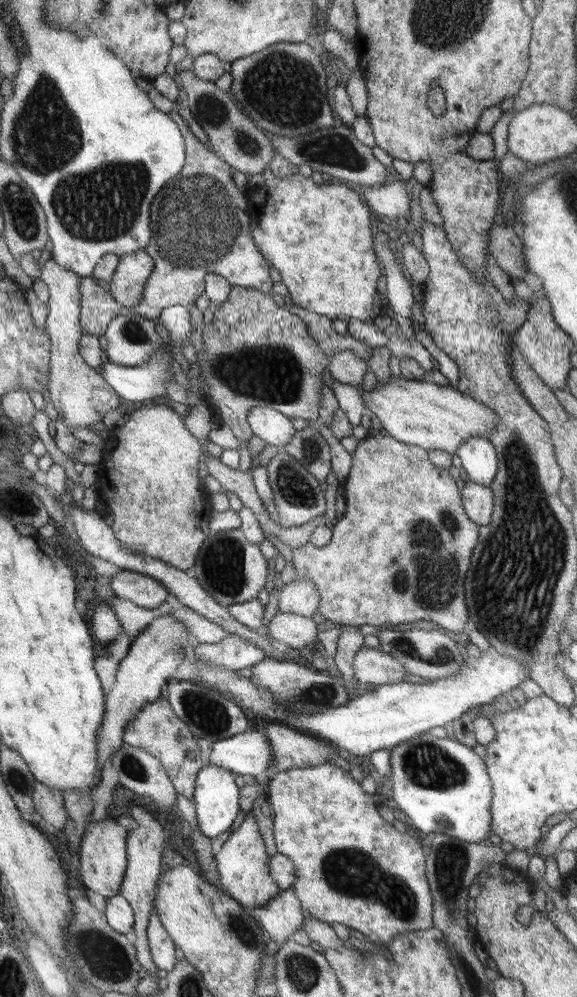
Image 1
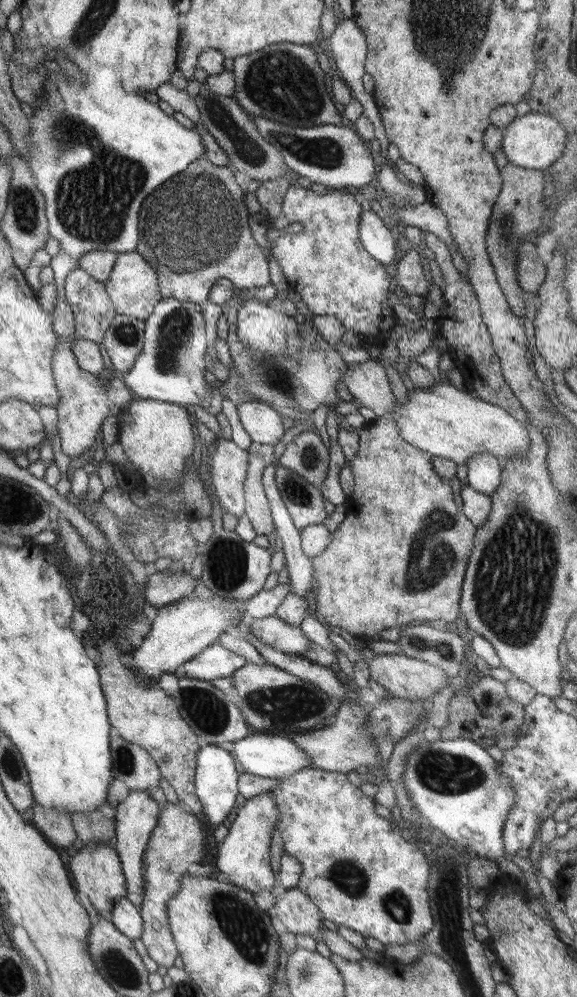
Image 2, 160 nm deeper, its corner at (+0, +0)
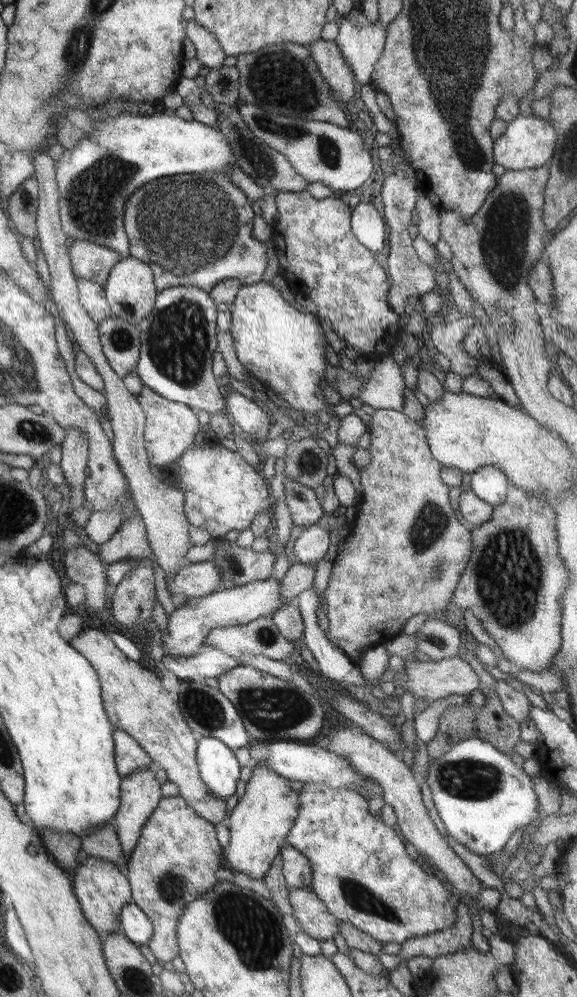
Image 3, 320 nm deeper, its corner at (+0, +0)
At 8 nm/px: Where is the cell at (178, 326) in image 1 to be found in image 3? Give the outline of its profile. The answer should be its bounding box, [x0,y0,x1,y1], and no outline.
[135,286,226,414]

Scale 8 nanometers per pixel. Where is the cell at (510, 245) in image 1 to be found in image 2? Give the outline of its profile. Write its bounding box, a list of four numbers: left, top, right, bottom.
[515,240,546,293]

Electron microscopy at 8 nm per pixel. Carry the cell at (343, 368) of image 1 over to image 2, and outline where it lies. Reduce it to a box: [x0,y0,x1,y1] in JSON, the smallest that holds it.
[341,360,396,417]

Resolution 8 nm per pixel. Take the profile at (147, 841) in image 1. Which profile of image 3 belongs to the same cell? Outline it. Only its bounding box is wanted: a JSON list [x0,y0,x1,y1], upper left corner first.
[114,766,162,862]

